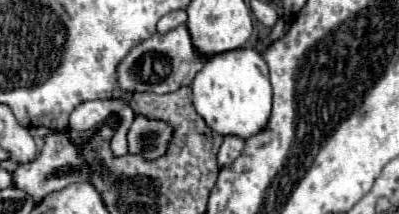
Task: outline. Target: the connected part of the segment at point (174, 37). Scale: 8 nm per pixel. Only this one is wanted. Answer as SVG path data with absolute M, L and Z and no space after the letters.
M181 24L167 34L153 34L149 40L135 46L121 60L117 68L117 80L121 88L127 92L147 92L149 90L155 94L167 94L167 92L179 90L181 86L189 86L193 82L193 76L205 64L205 60L207 56L195 50L187 24Z

